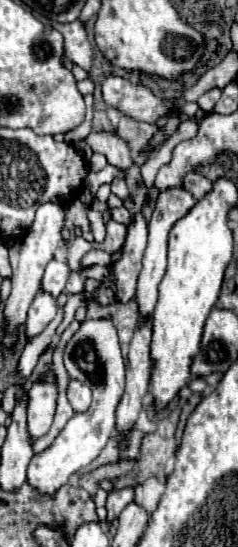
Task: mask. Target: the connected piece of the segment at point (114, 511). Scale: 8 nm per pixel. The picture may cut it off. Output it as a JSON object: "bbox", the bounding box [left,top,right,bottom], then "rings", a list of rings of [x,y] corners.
{"bbox":[106,487,134,521],"rings":[[[122,487],[122,489],[112,489],[108,493],[108,501],[106,501],[106,509],[108,509],[108,521],[116,519],[120,515],[120,511],[134,501],[134,489],[132,487]]]}

